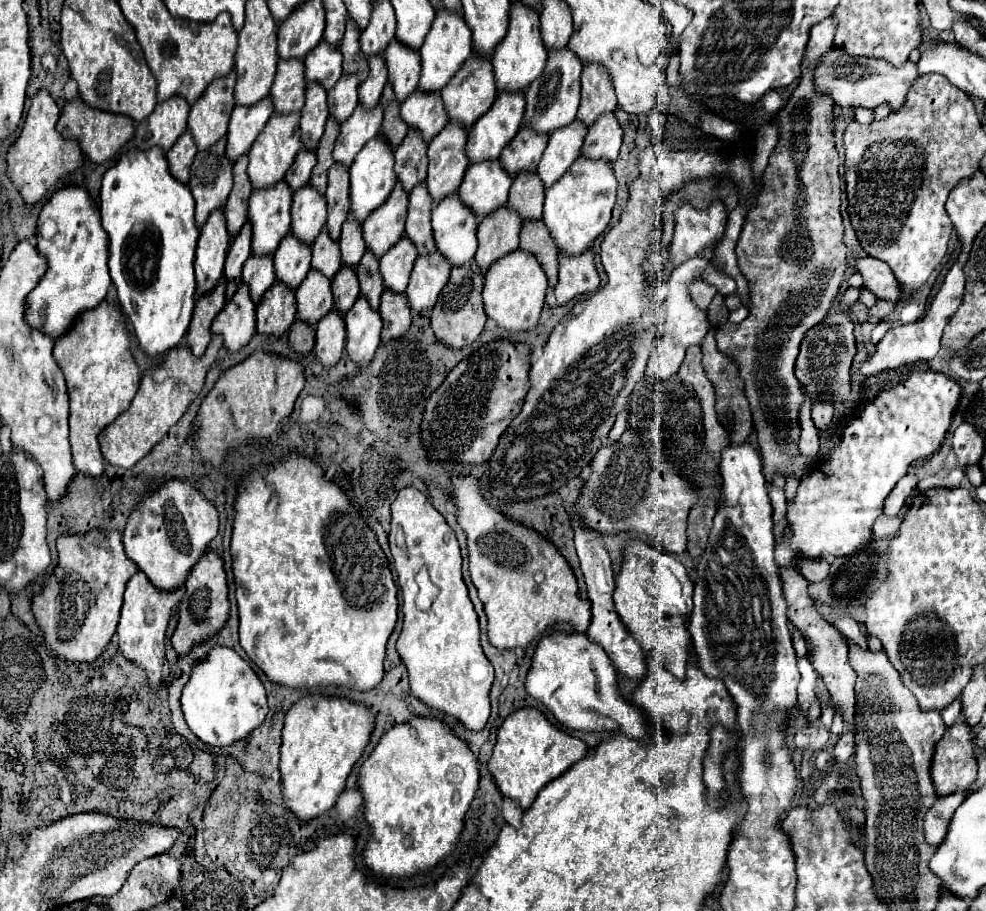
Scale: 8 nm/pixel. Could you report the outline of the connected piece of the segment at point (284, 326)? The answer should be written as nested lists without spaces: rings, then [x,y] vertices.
[[[279,281],[271,285],[269,291],[263,293],[257,305],[257,331],[281,335],[289,331],[291,323],[297,315],[297,301],[295,293],[287,293]]]

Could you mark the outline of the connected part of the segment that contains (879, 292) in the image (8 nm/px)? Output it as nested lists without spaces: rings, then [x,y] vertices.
[[[875,257],[857,259],[855,269],[863,275],[867,289],[871,289],[879,299],[897,303],[901,301],[903,293],[899,293],[899,281],[895,281],[889,265]]]

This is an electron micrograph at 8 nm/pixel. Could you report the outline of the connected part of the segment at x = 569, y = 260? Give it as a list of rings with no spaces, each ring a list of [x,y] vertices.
[[[593,249],[579,253],[579,257],[559,255],[559,281],[555,285],[557,305],[565,305],[579,293],[591,293],[599,289],[599,275],[593,265]]]

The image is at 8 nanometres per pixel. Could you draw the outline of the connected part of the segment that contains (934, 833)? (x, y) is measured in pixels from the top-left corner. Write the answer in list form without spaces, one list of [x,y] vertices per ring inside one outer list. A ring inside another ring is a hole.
[[[955,793],[947,797],[939,797],[935,805],[925,815],[925,837],[931,845],[939,845],[943,837],[947,835],[947,825],[951,823],[951,817],[955,809],[965,801],[967,793]]]

